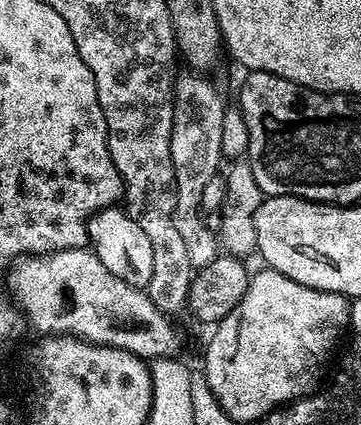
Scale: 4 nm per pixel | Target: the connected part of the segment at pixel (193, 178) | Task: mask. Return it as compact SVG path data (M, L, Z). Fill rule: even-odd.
M195 71L180 72L175 78L175 91L173 100L175 110L173 111L173 131L171 132L171 142L169 143L169 151L173 159L173 175L175 176L175 210L173 211L173 223L177 226L177 232L181 235L182 242L189 254L189 263L192 270L198 271L204 269L209 263L213 263L213 259L220 256L221 246L217 240L217 233L214 228L211 229L206 225L205 214L201 207L201 191L205 191L205 187L209 183L209 179L213 179L215 173L220 172L221 166L224 164L225 158L221 151L221 119L223 118L223 110L225 102L219 94L219 89L210 81L210 76L200 75Z

